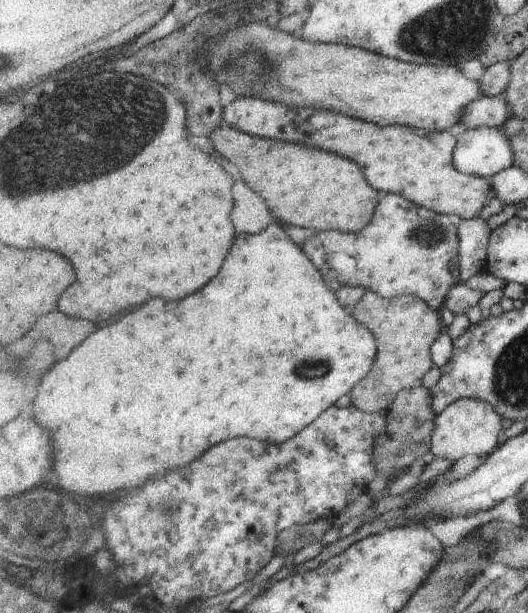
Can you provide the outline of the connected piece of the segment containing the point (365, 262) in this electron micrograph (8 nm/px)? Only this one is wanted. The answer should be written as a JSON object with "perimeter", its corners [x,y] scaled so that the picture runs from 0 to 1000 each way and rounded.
{"perimeter":[[[735,316],[716,333],[716,346],[693,375],[659,382],[602,377],[568,405],[591,421],[614,458],[631,473],[678,467],[716,476],[727,486],[795,483],[822,506],[835,509],[852,473],[875,462],[871,365],[867,352],[841,351],[754,316]]]}

